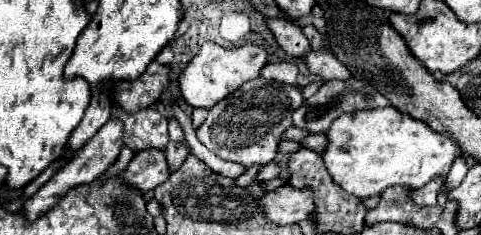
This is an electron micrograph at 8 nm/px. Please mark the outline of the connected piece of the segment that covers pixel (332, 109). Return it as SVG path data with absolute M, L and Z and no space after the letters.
M349 78L345 82L331 80L331 82L325 82L315 96L307 98L303 106L299 106L299 110L293 112L293 126L307 128L311 134L327 132L331 122L335 122L335 118L343 114L355 114L357 110L373 110L373 108L385 108L385 106L389 106L387 98L379 94L379 90L375 90L369 82L363 82L359 78Z

